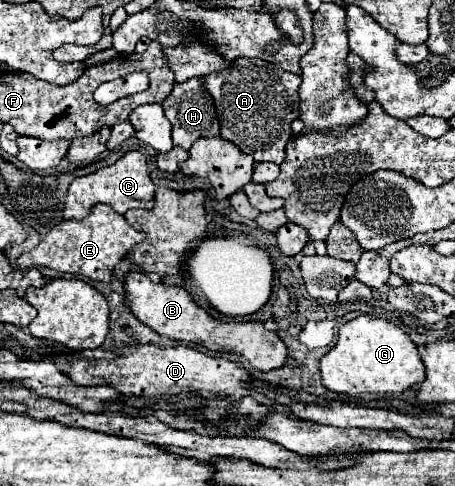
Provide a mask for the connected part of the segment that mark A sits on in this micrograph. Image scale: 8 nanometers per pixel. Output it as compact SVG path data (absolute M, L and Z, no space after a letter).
M239 57L223 71L203 77L205 89L213 95L221 137L235 143L243 153L253 155L257 163L273 161L283 163L285 145L293 137L291 123L299 119L299 85L301 77L283 71L275 63L263 59Z

